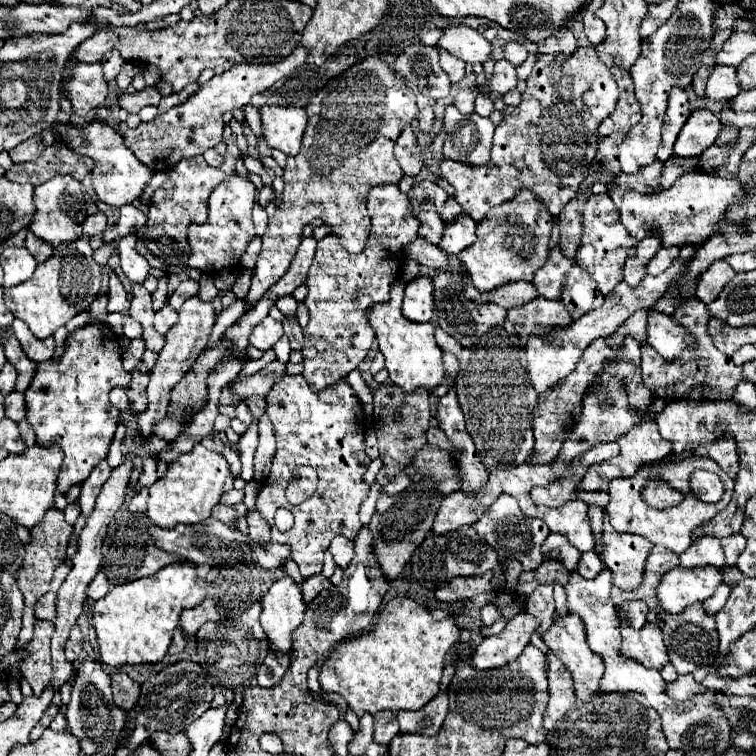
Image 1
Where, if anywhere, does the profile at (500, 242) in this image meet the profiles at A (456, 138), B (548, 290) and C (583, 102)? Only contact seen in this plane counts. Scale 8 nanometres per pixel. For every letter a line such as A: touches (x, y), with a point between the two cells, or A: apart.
A: apart
B: touches (543, 265)
C: touches (514, 196)

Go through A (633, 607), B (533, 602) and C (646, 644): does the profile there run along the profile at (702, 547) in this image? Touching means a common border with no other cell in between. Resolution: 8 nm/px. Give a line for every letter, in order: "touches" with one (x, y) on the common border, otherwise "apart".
A: apart
B: apart
C: apart

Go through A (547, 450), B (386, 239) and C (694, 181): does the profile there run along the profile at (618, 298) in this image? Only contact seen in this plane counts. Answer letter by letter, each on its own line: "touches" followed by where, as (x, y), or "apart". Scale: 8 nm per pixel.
A: touches (582, 354)
B: apart
C: touches (689, 242)

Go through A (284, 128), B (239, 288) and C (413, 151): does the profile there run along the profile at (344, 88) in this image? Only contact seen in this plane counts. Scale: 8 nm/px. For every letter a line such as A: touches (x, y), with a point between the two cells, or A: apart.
A: touches (303, 134)
B: touches (250, 284)
C: touches (393, 147)

